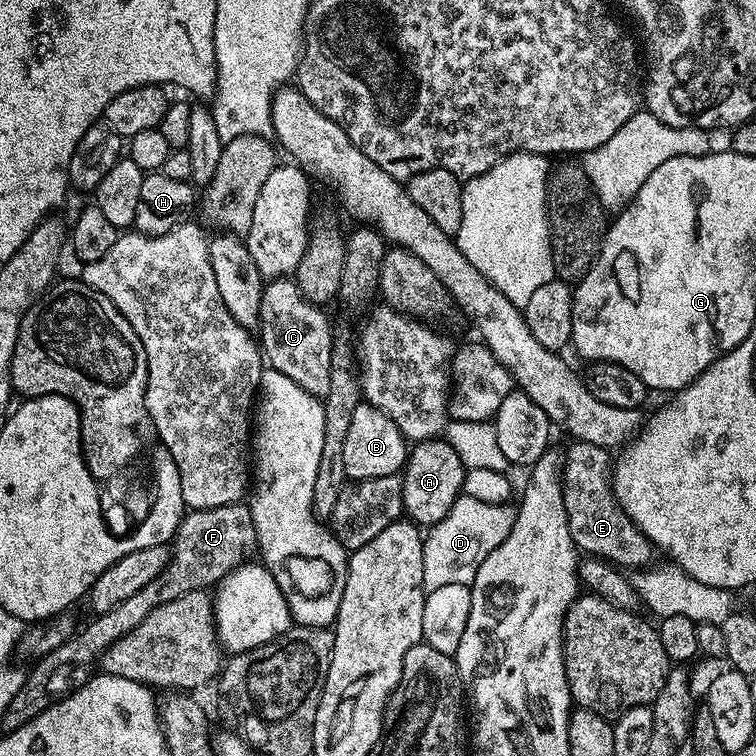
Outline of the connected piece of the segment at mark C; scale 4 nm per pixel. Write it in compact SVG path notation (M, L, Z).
M272 278L264 285L258 325L258 344L263 359L274 370L286 374L286 378L298 382L302 390L321 398L330 394L334 363L332 324L324 312L327 311L321 305L311 304L300 293L295 279Z

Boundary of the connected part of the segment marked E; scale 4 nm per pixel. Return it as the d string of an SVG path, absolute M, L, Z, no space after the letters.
M572 440L569 445L563 458L564 501L570 538L576 543L577 549L589 557L602 559L624 570L647 569L653 563L654 545L620 509L620 503L612 492L609 449L581 440Z

